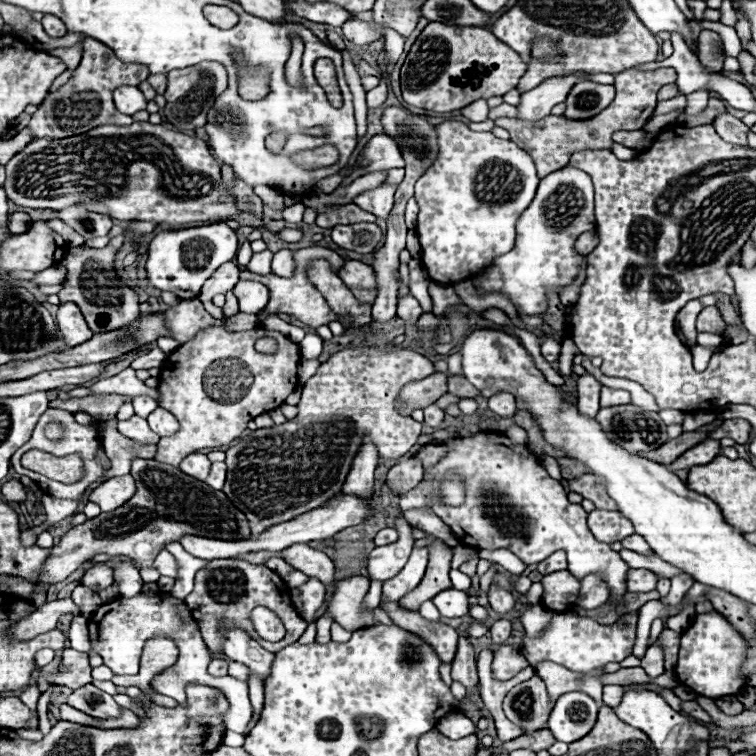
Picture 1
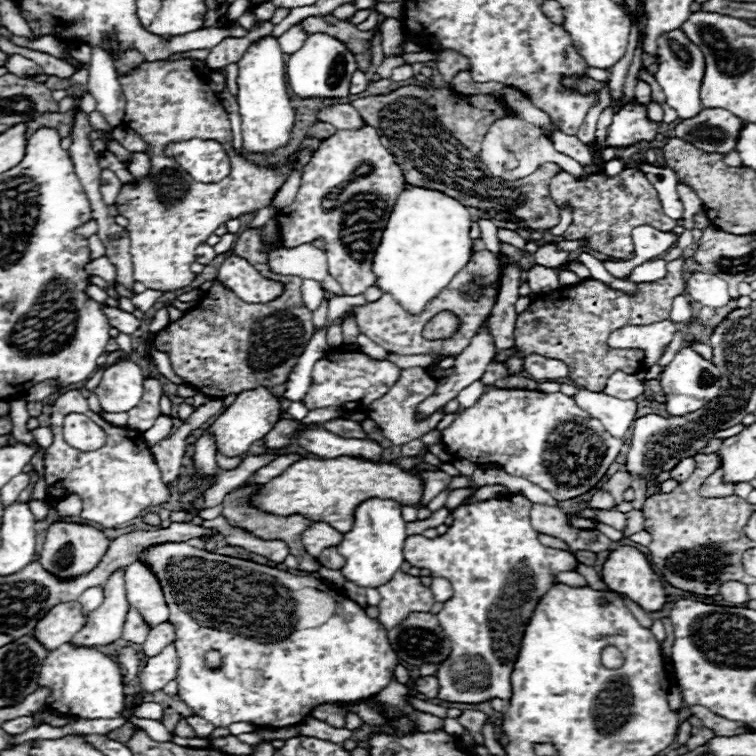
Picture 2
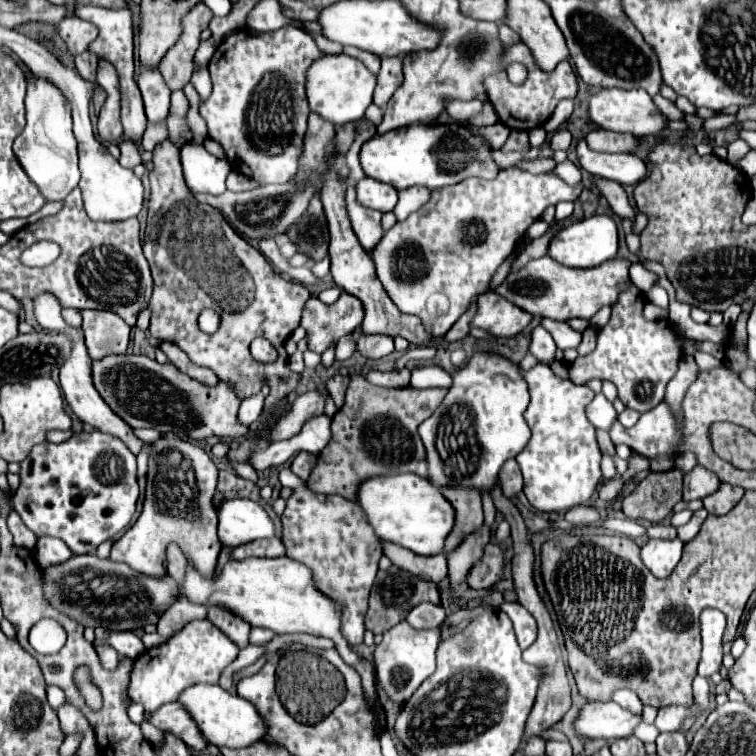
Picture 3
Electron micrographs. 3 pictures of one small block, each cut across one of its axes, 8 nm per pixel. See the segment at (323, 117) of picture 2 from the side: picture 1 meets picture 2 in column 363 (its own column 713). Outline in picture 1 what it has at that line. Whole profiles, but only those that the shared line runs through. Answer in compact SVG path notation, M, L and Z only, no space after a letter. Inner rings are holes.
M718 114L712 122L712 126L716 128L716 132L726 140L726 142L734 142L744 146L746 144L746 132L748 126L744 126L738 118L734 118L732 114Z

